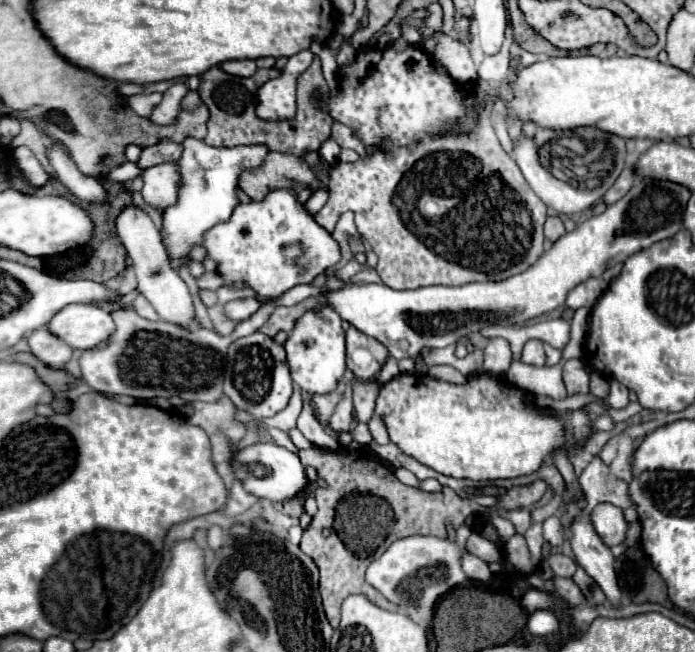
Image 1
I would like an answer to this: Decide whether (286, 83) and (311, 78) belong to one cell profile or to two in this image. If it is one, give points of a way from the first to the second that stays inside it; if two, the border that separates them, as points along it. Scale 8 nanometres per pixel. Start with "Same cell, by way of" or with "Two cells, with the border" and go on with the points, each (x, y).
Two cells, with the border (276, 122), (279, 120), (292, 120), (296, 116), (297, 80), (310, 67), (315, 56)

